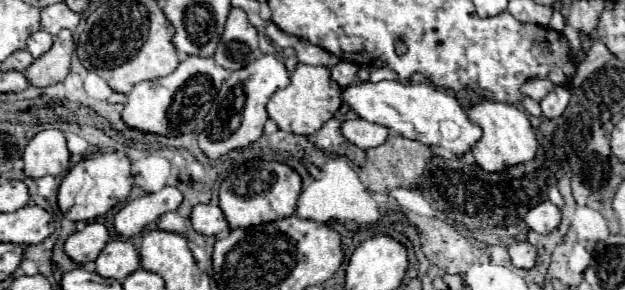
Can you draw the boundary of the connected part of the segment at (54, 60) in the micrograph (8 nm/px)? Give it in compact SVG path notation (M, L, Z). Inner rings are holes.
M62 30L56 38L52 48L36 58L28 68L26 68L26 76L30 80L30 84L34 86L52 86L58 84L60 80L66 78L68 68L70 68L70 56L74 52L76 44L72 38L70 30Z

